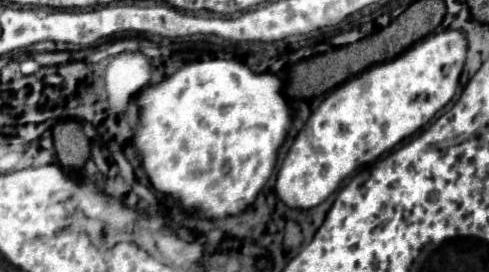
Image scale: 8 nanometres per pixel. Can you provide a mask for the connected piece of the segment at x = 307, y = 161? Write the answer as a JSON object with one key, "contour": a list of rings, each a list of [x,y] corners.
{"contour":[[[444,30],[424,38],[414,44],[410,50],[400,54],[398,58],[376,64],[360,76],[344,82],[334,88],[322,104],[310,114],[306,126],[294,138],[276,180],[276,194],[282,196],[282,202],[290,208],[314,208],[324,202],[332,192],[336,192],[344,178],[348,178],[356,168],[368,164],[392,150],[398,142],[412,136],[416,130],[426,126],[446,104],[453,99],[458,86],[458,78],[464,68],[468,50],[466,32],[462,30]]]}

